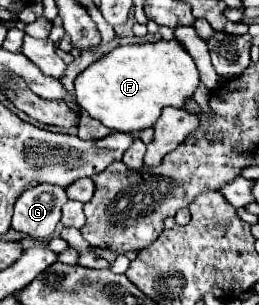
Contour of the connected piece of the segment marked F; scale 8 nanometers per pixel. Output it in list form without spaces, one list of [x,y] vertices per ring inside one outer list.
[[[158,40],[152,44],[118,46],[88,66],[74,80],[76,102],[88,116],[118,132],[142,132],[156,124],[162,108],[184,108],[200,86],[200,72],[194,58],[178,40]]]

